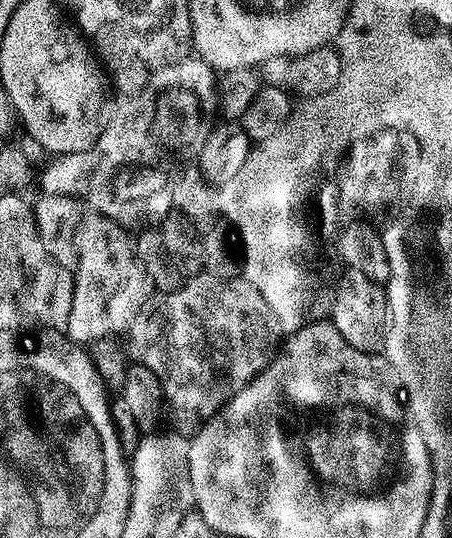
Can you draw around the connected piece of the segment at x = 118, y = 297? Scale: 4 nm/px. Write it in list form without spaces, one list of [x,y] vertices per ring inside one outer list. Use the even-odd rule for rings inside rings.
[[[85,214],[76,230],[75,259],[76,284],[66,328],[67,338],[74,343],[90,345],[96,339],[119,336],[119,331],[126,330],[139,317],[144,298],[150,292],[147,282],[135,283],[132,280],[141,274],[133,236],[106,214]]]

